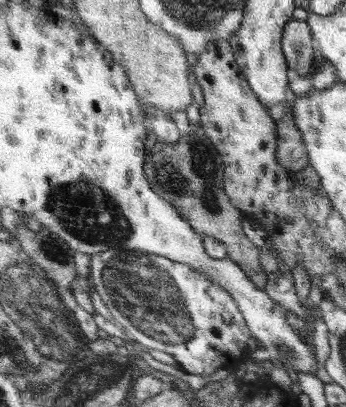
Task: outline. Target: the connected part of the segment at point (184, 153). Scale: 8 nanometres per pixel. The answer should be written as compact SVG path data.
M200 126L177 143L158 141L145 162L148 182L201 235L211 236L225 244L227 258L232 259L258 287L267 285L268 274L259 262L260 249L247 239L241 229L239 209L223 191L223 164L208 133Z

